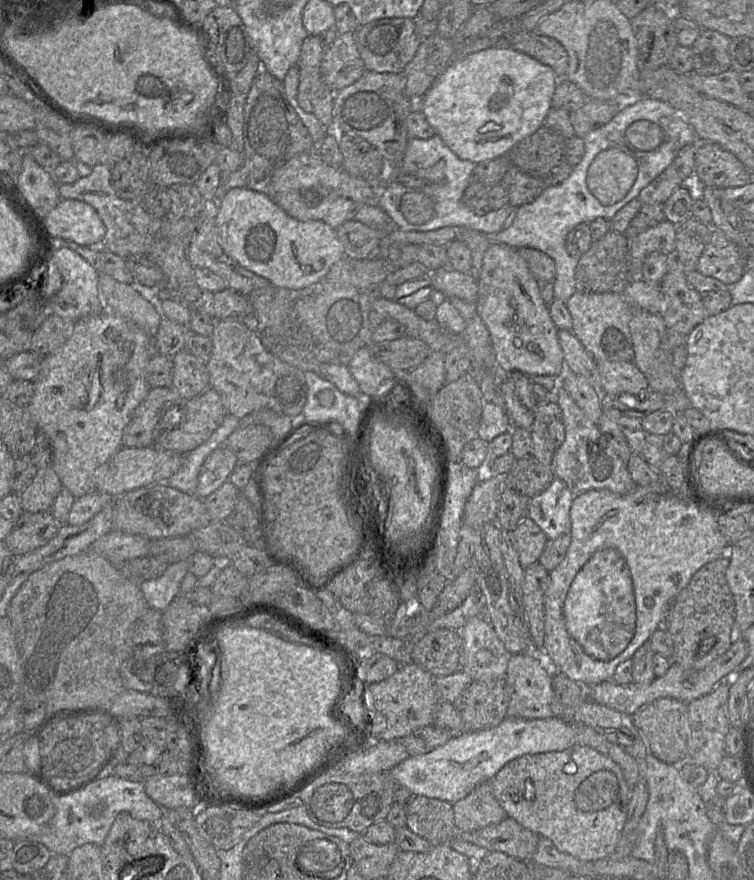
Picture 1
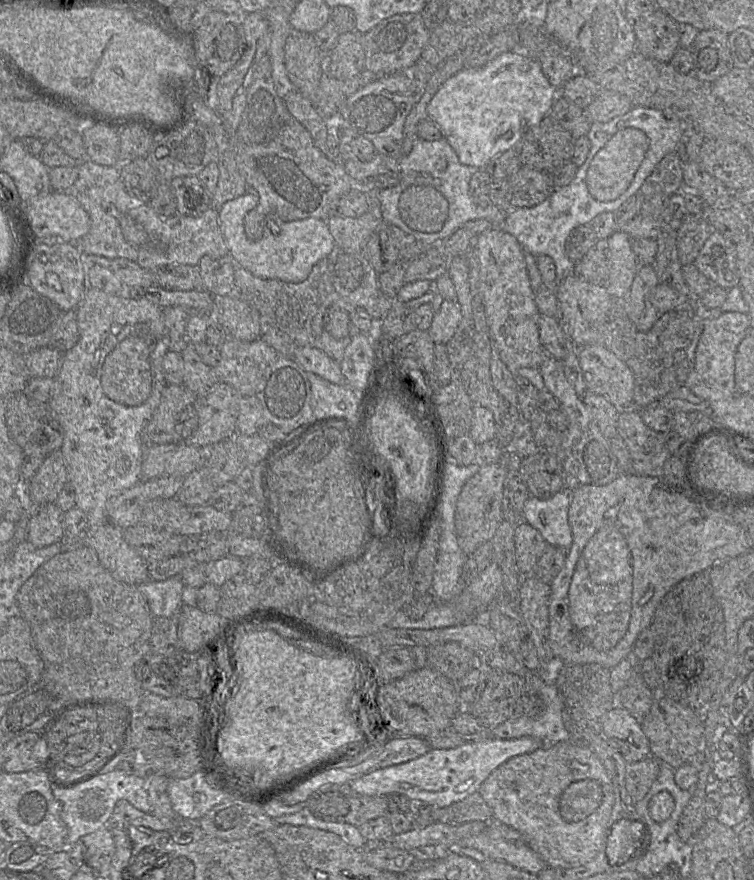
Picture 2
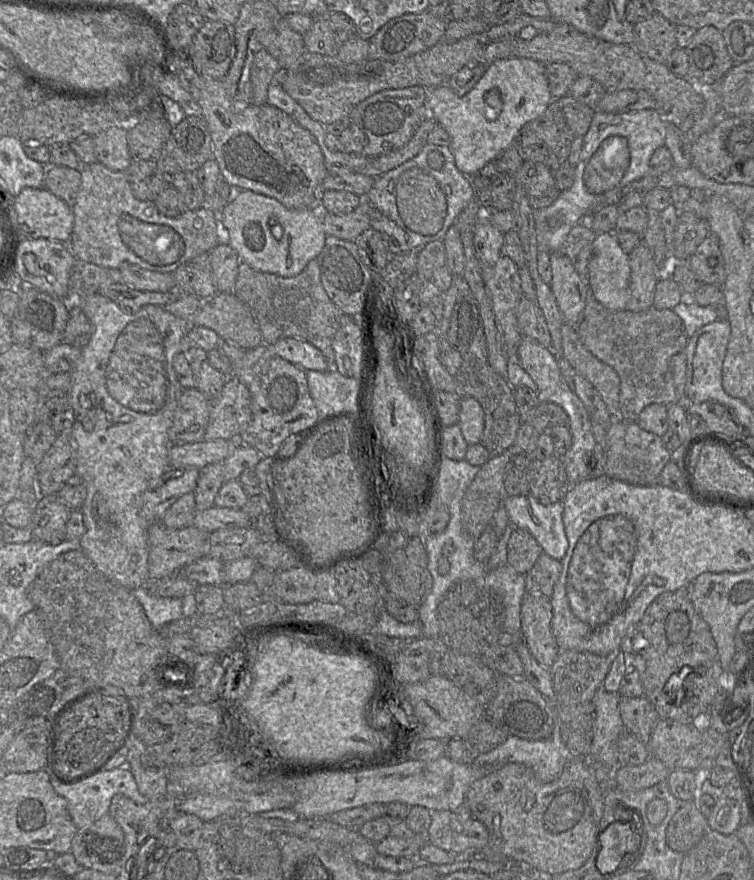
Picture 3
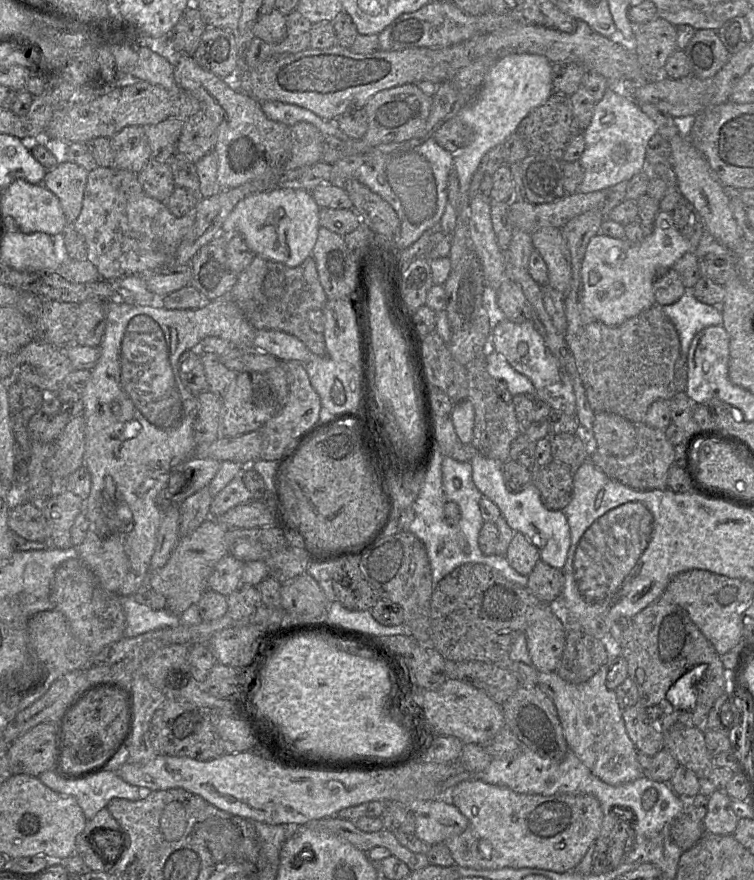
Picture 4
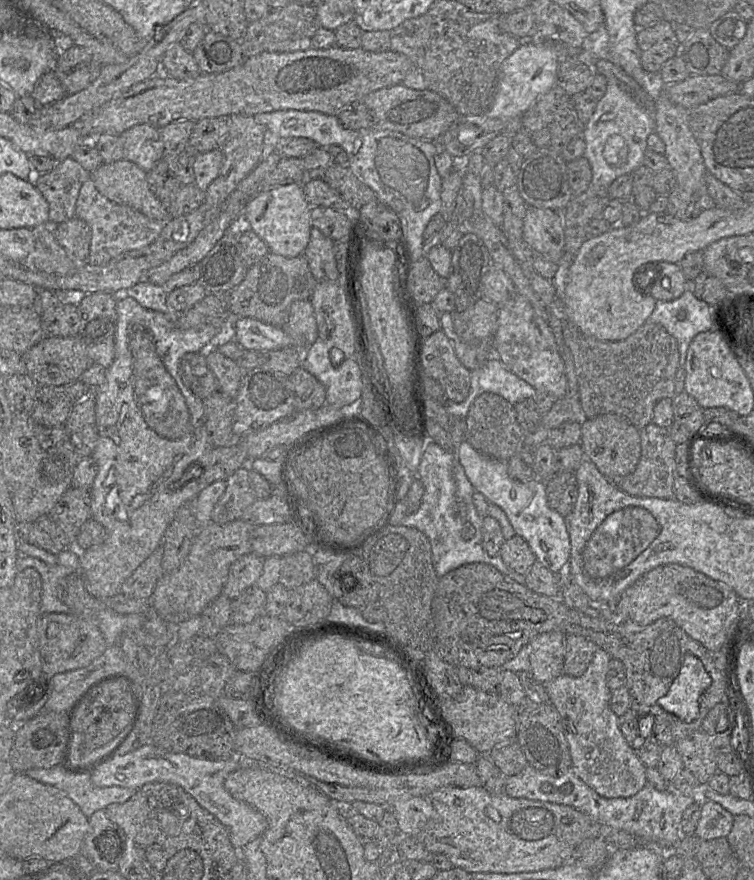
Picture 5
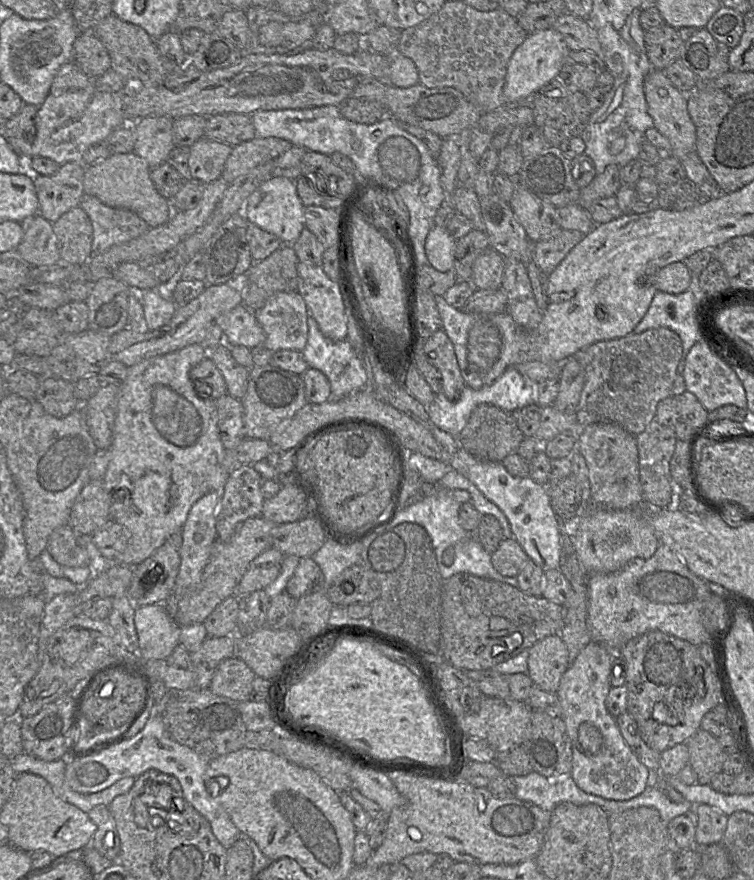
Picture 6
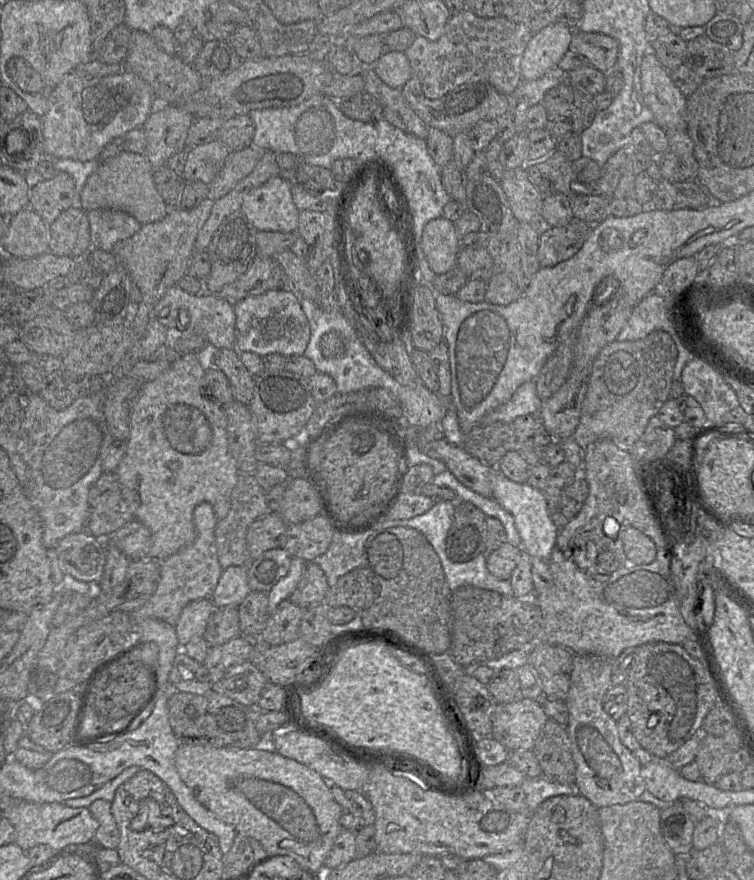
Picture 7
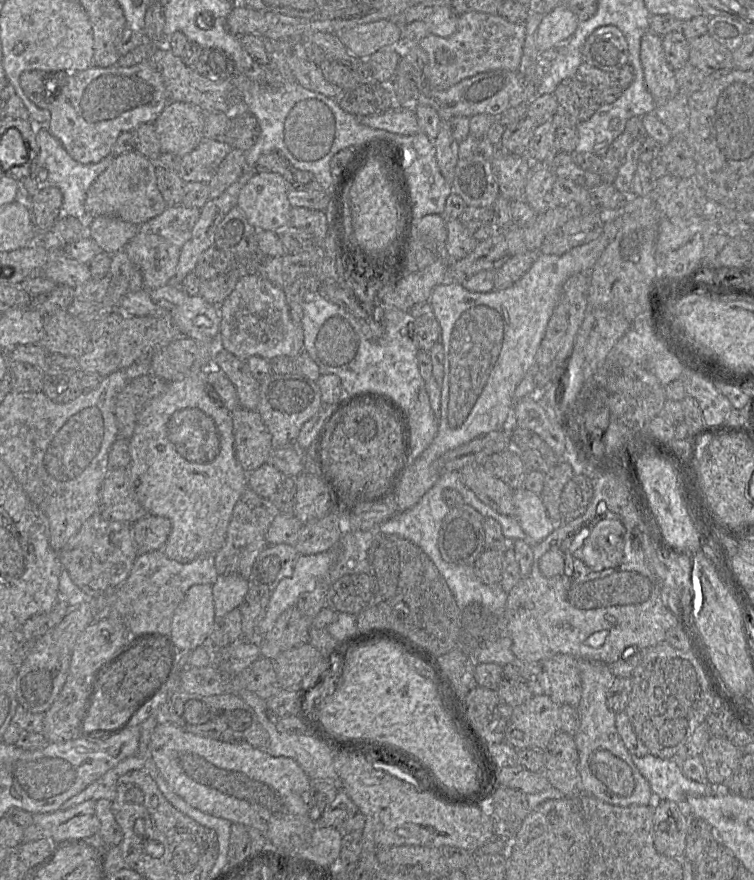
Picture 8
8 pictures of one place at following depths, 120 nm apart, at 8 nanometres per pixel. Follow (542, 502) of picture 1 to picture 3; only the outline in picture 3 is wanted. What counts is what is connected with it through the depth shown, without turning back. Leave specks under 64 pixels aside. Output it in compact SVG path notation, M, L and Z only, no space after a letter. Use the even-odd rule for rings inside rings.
M531 494L505 496L502 507L507 511L510 525L529 532L543 553L562 560L569 542L563 524L563 502L541 505Z

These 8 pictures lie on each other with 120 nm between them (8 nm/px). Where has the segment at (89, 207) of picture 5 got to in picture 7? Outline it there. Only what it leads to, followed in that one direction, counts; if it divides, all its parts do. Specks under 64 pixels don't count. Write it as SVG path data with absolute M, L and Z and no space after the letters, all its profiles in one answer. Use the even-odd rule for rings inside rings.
M117 209L87 212L93 249L112 252L114 247L132 237L142 225L131 214Z

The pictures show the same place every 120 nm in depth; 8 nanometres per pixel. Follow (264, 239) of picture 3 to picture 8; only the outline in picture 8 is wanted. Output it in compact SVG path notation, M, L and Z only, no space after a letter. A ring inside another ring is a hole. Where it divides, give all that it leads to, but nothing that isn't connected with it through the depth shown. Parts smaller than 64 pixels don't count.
M256 173L241 190L237 207L257 230L279 232L290 223L290 187L278 173Z

